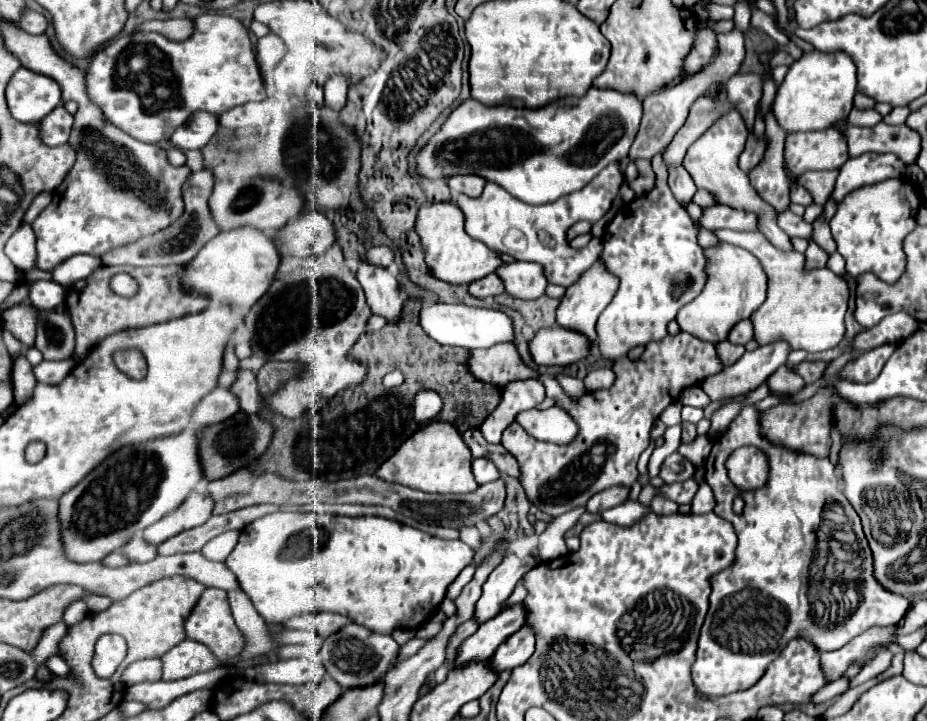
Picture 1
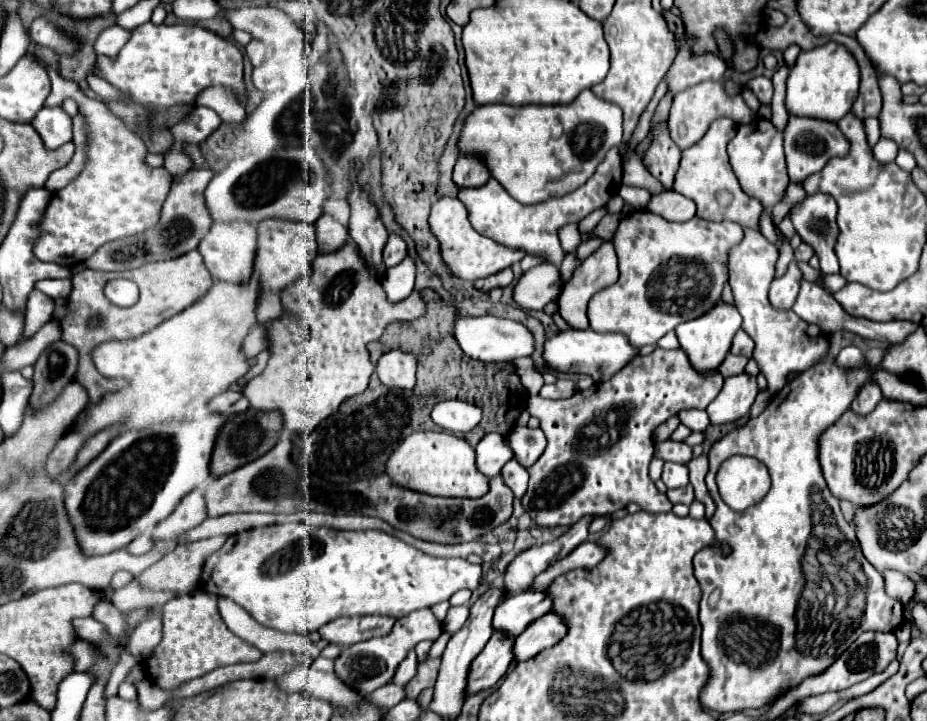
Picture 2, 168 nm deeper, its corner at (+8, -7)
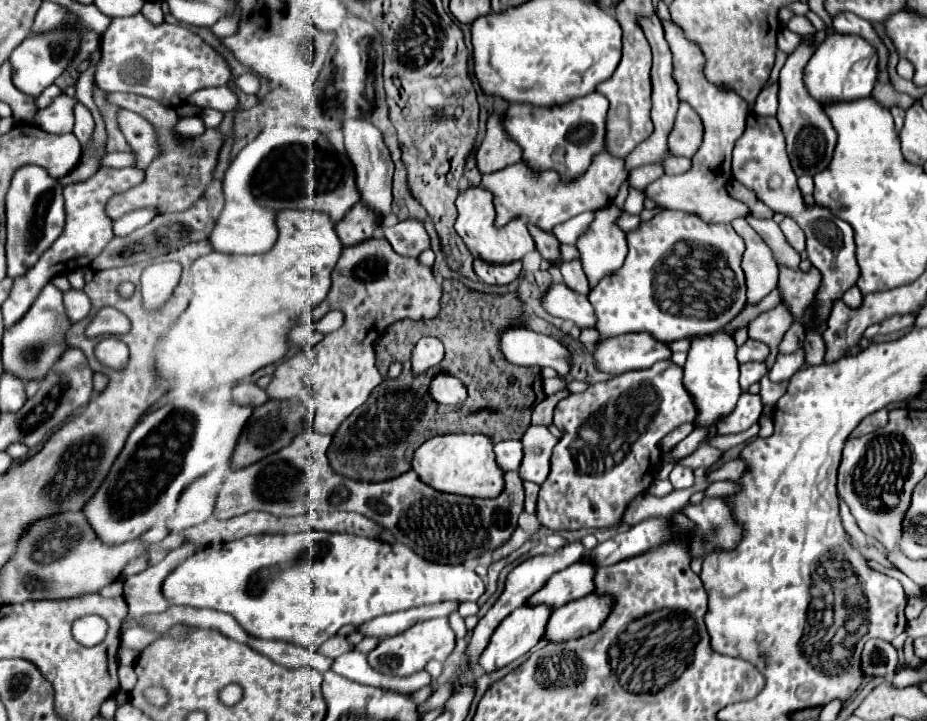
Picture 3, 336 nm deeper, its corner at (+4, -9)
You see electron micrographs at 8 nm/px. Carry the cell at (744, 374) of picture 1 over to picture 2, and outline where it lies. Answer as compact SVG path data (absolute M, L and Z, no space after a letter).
M746 373L724 379L720 395L708 405L708 417L712 425L728 425L750 413L750 407L758 395L758 385L754 377Z

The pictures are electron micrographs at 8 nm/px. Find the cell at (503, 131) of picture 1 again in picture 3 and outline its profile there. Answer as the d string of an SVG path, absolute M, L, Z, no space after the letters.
M600 93L584 95L576 101L552 107L512 103L502 115L504 131L522 149L522 163L528 169L554 169L562 181L574 181L590 167L592 159L606 151L606 117L610 103Z

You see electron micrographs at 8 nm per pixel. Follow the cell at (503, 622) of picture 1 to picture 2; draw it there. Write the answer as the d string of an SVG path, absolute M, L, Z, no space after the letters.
M528 589L504 599L494 613L494 629L520 635L532 621L552 611L552 597L546 589Z

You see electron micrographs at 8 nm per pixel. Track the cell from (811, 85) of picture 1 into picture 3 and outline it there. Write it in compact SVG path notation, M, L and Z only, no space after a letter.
M840 33L828 35L816 47L814 55L804 67L804 85L822 107L870 97L874 83L876 83L876 53L872 53L872 47L862 37Z

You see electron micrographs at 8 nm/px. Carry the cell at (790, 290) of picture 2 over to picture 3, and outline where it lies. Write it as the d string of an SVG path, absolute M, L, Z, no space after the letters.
M778 303L774 309L760 313L750 325L748 325L748 335L750 339L762 341L770 347L770 355L766 357L766 367L770 369L774 365L774 359L778 355L778 345L780 339L784 337L784 333L792 327L794 317L790 313L790 309L784 303Z

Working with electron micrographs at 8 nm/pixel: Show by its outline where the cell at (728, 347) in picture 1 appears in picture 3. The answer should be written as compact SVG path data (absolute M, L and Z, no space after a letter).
M742 363L740 365L740 387L746 391L752 383L758 383L766 375L764 363Z

